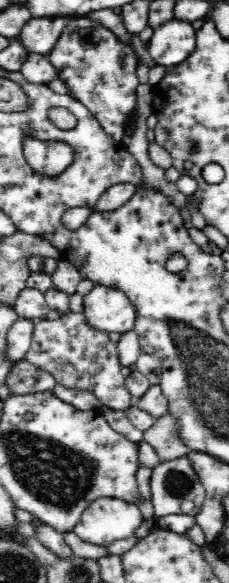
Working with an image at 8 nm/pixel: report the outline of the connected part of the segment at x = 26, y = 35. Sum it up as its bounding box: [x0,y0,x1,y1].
[19,18,67,55]

